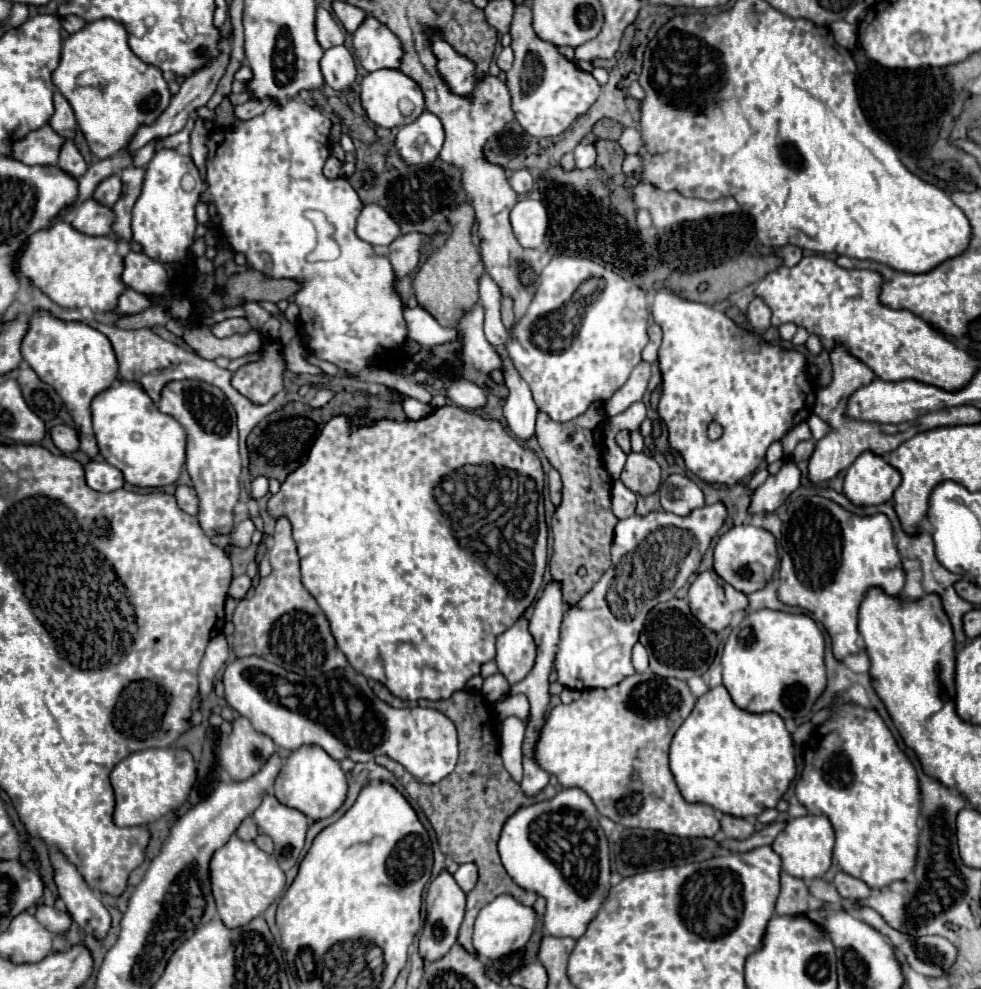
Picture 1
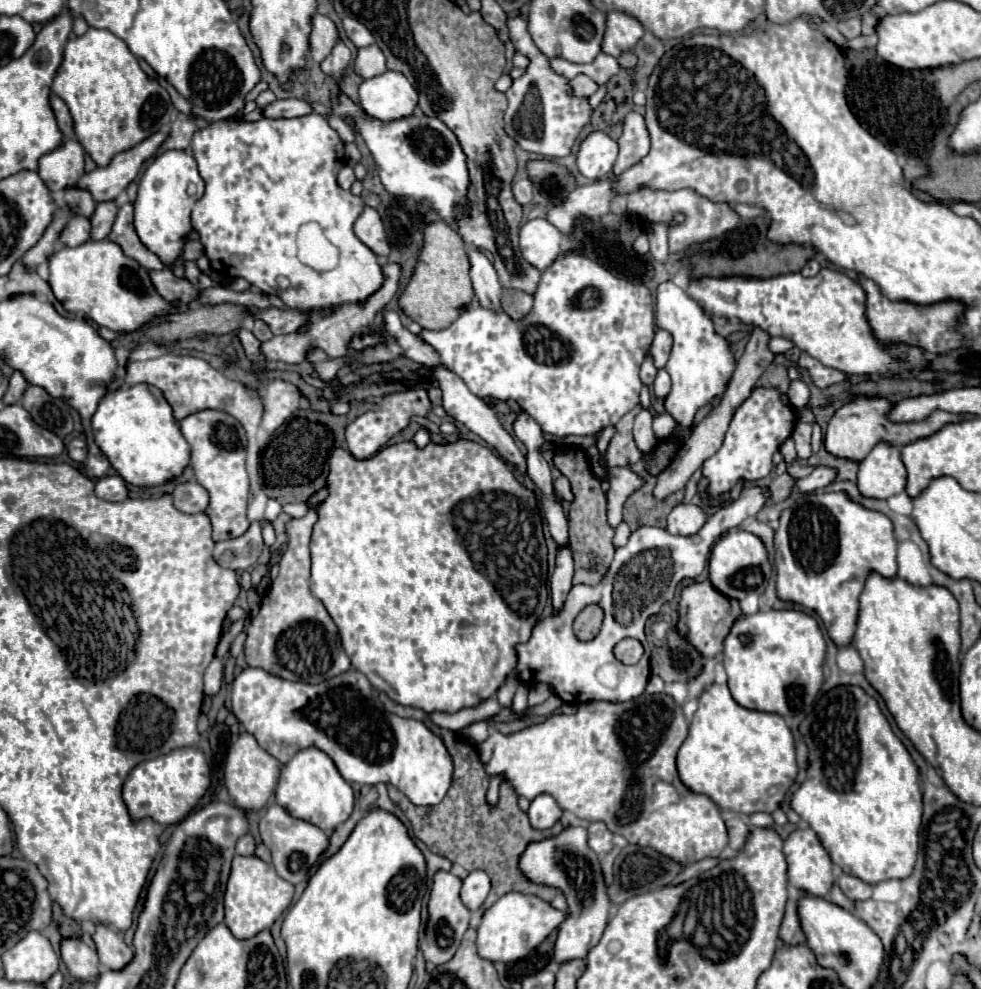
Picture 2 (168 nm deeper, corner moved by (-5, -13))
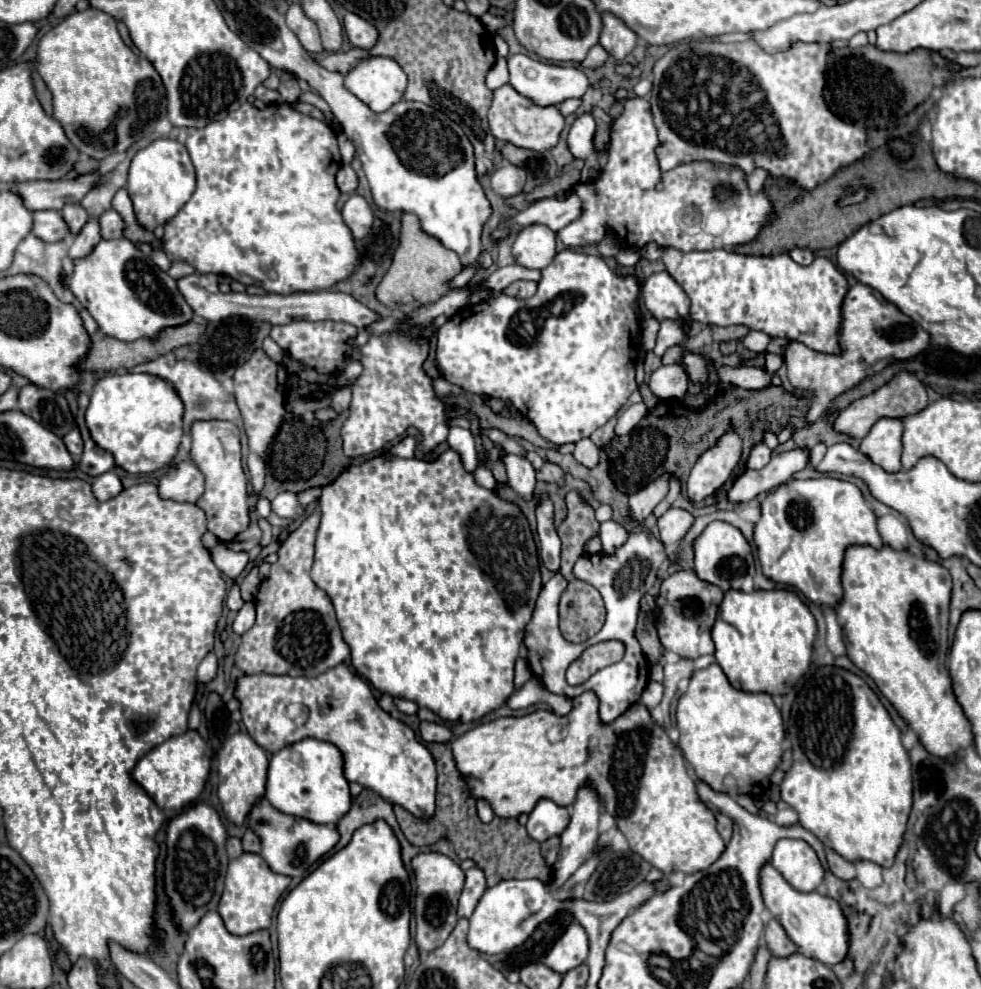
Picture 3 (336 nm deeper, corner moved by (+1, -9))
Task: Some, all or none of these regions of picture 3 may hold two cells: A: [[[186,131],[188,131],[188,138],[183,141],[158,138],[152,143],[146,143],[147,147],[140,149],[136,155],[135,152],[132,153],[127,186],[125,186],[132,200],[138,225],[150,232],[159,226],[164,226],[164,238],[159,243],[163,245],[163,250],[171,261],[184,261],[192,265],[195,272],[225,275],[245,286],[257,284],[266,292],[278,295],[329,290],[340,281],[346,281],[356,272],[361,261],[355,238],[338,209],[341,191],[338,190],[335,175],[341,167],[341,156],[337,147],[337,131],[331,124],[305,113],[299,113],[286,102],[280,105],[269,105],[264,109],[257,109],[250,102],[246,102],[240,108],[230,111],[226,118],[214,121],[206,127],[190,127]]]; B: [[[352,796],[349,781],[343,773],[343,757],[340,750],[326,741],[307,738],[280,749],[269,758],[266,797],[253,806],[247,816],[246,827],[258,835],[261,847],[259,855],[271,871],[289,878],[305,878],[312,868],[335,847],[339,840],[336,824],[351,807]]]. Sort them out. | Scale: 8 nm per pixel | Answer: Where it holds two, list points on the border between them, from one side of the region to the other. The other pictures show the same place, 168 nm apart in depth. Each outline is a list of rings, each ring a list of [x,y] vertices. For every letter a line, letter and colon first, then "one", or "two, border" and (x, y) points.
A: two, border (183, 140), (195, 170), (195, 189), (187, 201), (164, 226)
B: two, border (266, 797), (282, 812), (308, 818), (318, 823), (330, 823), (335, 826)

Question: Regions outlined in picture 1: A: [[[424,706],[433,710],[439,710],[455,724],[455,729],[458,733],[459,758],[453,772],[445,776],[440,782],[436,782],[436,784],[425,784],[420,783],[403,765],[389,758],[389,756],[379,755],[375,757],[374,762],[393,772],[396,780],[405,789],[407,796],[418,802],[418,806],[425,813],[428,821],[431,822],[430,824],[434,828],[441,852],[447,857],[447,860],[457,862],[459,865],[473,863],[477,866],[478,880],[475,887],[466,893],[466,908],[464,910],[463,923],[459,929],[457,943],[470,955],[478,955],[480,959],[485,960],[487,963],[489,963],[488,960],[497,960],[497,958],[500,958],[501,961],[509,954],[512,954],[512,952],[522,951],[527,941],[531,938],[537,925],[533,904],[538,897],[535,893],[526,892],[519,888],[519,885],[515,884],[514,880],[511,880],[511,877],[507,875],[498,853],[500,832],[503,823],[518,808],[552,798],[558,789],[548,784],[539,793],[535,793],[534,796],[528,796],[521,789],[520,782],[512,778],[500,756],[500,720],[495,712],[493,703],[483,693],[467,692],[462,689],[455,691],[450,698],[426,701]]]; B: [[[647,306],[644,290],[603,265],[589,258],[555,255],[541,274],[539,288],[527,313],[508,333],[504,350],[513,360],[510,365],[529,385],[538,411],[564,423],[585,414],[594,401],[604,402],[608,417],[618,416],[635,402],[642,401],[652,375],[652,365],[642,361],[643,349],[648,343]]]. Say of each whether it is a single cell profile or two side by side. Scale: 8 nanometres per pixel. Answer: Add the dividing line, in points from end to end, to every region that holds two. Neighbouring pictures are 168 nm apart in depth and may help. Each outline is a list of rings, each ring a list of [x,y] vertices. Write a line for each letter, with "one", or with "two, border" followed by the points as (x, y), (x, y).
A: two, border (532, 907), (504, 893), (489, 901), (478, 912), (473, 922), (471, 942), (476, 954)
B: two, border (642, 361), (630, 372), (622, 385), (604, 402)

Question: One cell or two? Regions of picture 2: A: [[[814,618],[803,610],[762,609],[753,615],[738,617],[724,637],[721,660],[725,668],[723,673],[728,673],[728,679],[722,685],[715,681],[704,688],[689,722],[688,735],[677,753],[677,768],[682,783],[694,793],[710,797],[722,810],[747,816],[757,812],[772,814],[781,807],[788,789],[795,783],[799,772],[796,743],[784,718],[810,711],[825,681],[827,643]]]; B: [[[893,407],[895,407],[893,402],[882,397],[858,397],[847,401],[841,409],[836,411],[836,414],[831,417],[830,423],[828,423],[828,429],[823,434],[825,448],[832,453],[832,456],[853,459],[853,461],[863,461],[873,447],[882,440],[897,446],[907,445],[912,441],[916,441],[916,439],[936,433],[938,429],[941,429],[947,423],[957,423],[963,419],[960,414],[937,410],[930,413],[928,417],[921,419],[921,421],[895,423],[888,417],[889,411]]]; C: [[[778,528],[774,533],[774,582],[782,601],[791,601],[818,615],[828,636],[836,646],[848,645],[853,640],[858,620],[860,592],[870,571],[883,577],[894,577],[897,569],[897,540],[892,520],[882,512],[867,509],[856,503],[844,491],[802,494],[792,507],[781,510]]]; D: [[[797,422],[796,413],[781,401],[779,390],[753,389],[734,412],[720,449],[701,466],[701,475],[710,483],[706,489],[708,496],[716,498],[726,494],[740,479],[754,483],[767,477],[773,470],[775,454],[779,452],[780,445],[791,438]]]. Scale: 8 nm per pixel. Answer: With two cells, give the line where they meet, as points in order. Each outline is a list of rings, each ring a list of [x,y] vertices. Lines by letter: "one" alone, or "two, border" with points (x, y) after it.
A: two, border (724, 682), (727, 684), (731, 696), (740, 704), (748, 708), (776, 712), (783, 718)
B: one
C: one
D: one

